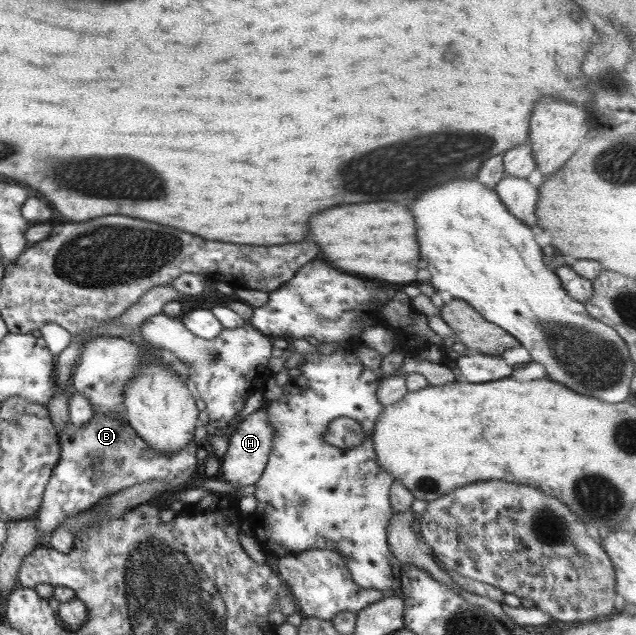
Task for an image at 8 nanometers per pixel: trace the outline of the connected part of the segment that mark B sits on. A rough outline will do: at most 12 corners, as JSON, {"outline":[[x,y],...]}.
{"outline":[[118,413],[57,435],[34,520],[55,528],[148,482],[180,488],[197,443],[160,455]]}

